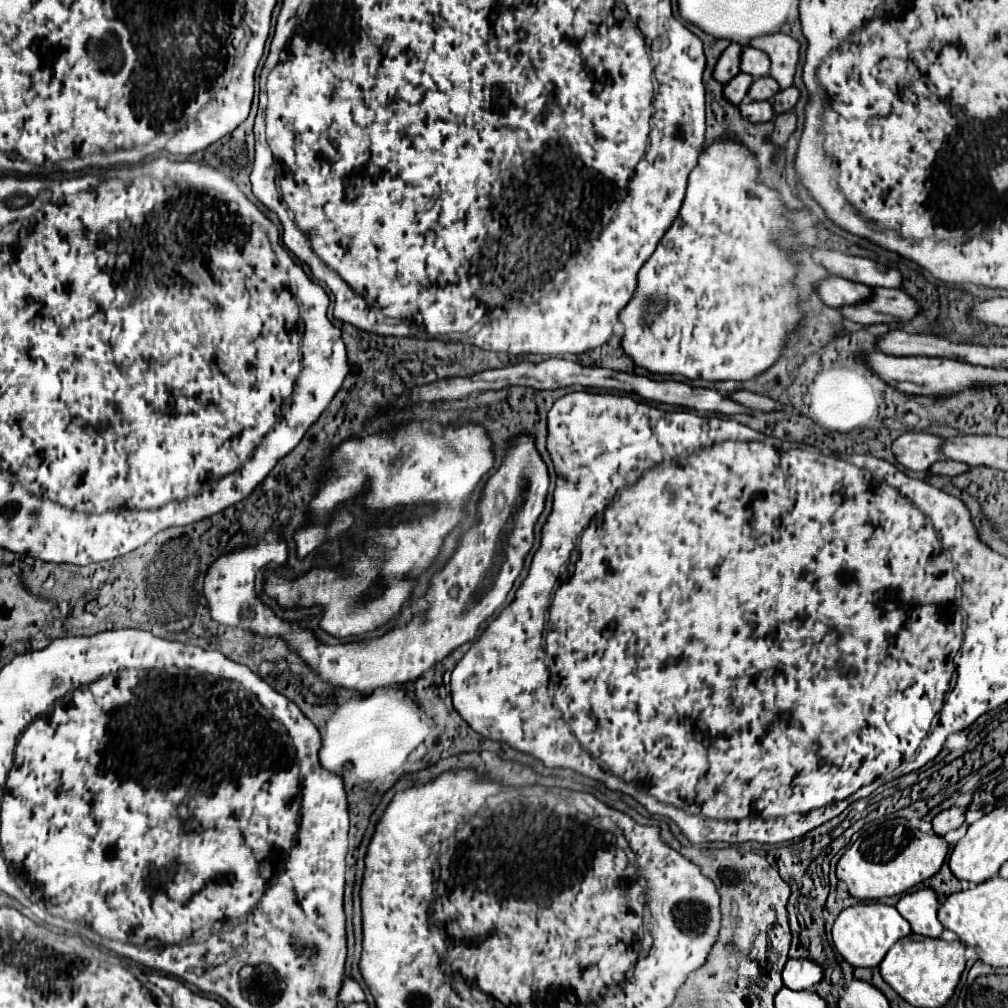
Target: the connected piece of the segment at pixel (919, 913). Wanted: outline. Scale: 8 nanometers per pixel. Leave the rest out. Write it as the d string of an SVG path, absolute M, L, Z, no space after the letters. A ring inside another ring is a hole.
M917 890L913 894L905 894L897 902L899 914L911 924L911 930L921 936L939 938L943 932L943 926L937 918L937 894L933 890Z

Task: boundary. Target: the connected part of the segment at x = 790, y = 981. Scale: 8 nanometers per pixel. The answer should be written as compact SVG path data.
M807 958L787 960L783 968L783 984L795 990L815 990L823 978L823 968Z

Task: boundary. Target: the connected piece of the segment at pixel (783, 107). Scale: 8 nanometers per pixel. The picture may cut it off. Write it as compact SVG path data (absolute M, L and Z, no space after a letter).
M787 88L787 90L781 90L773 96L773 112L775 112L775 118L783 112L789 112L795 102L799 98L799 90L797 88Z

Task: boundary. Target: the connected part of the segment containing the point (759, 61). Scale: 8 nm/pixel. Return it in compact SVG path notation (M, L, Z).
M743 46L739 56L739 70L753 78L761 78L769 74L769 58L763 52L757 52L753 46Z

